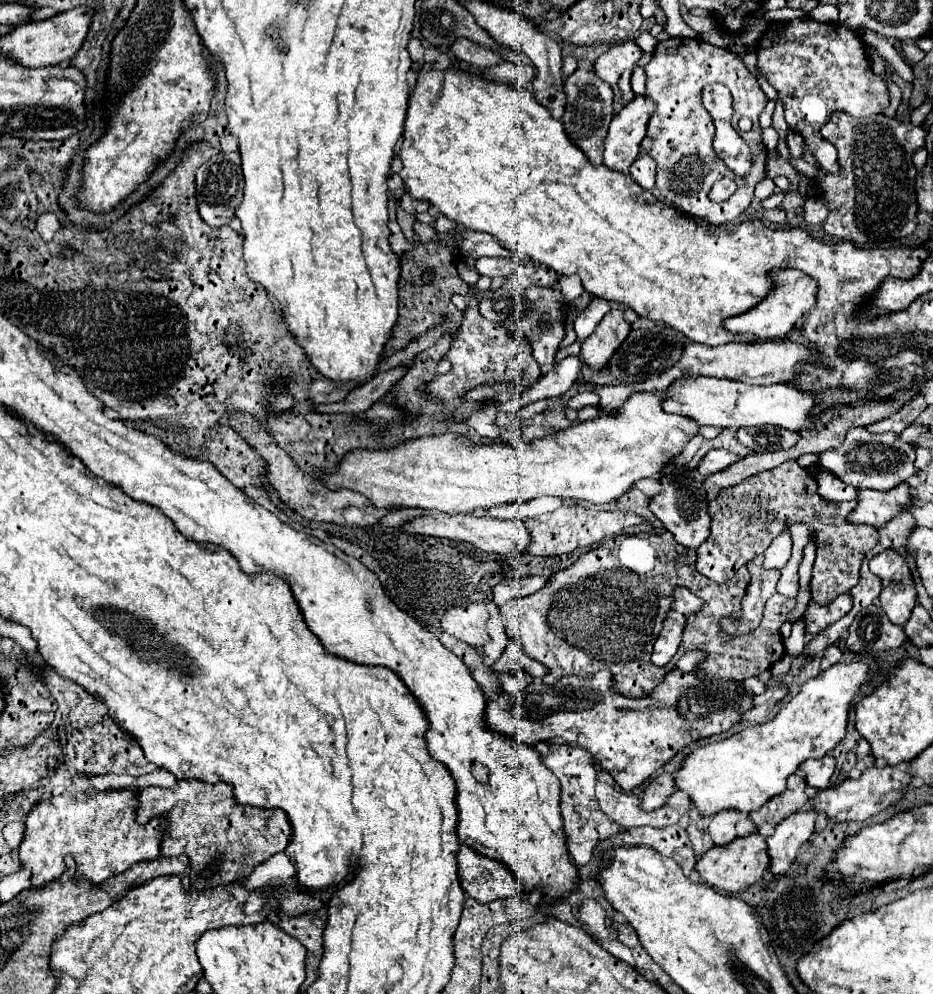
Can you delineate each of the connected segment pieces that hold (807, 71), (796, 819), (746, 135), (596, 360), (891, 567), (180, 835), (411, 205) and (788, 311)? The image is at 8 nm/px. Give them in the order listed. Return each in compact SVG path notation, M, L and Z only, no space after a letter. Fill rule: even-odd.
M811 18L783 22L785 28L773 26L759 40L759 70L765 74L767 82L779 92L785 104L785 120L793 132L799 132L811 146L811 152L827 172L839 170L839 160L825 160L831 150L817 148L819 128L837 106L861 106L861 118L883 114L889 108L887 84L871 70L867 60L865 44L861 38L837 24L837 22L817 22Z
M813 808L799 810L775 826L775 834L767 838L771 856L771 874L785 874L795 860L799 848L813 836L817 812Z
M669 38L657 44L651 62L645 66L647 72L647 90L645 96L653 98L657 102L657 110L651 116L647 124L647 134L641 142L645 152L655 158L657 162L657 190L669 202L681 212L687 212L691 216L703 218L711 224L725 224L735 218L739 218L753 200L753 190L759 180L763 180L765 174L765 162L767 162L767 148L761 140L761 124L759 114L765 110L767 96L757 84L755 76L745 68L743 60L733 54L727 48L717 48L707 42L701 42L697 38ZM721 82L725 84L733 94L733 124L747 116L753 122L753 128L749 132L741 132L739 136L749 144L753 154L753 168L751 174L745 178L735 176L721 158L717 158L711 142L715 136L715 126L701 102L701 90L705 84ZM731 178L737 182L735 194L723 202L723 206L711 202L707 198L711 186L715 180Z
M615 306L603 316L595 332L587 340L583 340L583 346L581 346L583 362L593 370L601 370L609 362L613 352L619 348L619 344L627 338L629 332L631 332L631 326L625 320L623 308Z
M885 550L885 552L877 554L875 558L871 558L869 568L885 584L889 584L889 582L909 584L911 582L911 574L909 574L907 562L899 554L895 554L893 550Z
M181 780L173 788L143 788L137 792L139 806L135 820L147 824L151 818L165 818L169 828L163 838L163 856L185 854L189 858L189 878L195 890L225 886L249 876L249 872L269 856L283 852L291 826L285 812L241 806L233 798L233 788L225 782L205 784L199 780ZM211 864L217 864L215 876L201 876Z
M405 192L401 196L401 208L409 214L415 214L415 212L427 212L429 204L425 204L425 200L417 200L417 198L411 198L409 192Z
M791 268L771 270L769 280L773 282L773 290L769 292L769 298L763 298L757 306L753 306L745 314L727 318L723 322L723 328L727 328L729 332L753 334L759 340L779 340L785 338L793 330L795 322L817 302L817 282L799 270L791 270Z

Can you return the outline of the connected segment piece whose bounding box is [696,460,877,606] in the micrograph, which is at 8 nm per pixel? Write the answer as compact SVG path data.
M787 460L773 470L759 472L745 478L741 484L723 488L717 494L717 500L709 504L711 534L696 551L696 569L703 576L723 584L731 580L741 566L763 554L783 530L803 522L813 530L817 544L811 580L813 602L825 606L837 596L847 594L859 582L859 568L865 554L877 544L877 530L863 524L849 524L847 516L857 506L855 502L833 504L823 500L817 490L815 476L807 468L801 468L797 460Z

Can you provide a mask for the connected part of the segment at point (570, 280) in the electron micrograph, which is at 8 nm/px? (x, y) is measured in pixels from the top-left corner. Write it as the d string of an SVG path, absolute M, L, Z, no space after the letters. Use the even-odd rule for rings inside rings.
M559 276L559 288L561 288L565 300L575 300L585 292L579 276Z

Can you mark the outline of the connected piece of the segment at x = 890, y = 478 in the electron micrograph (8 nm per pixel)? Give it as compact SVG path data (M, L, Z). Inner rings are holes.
M851 428L845 442L839 448L829 448L819 454L819 466L837 474L843 482L855 488L871 488L887 492L897 484L905 482L909 476L917 474L915 468L915 444L905 442L897 432L871 434L865 428Z

